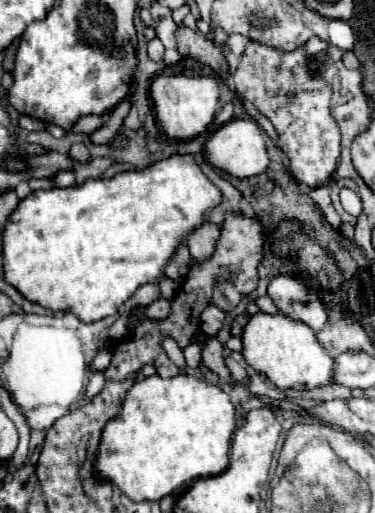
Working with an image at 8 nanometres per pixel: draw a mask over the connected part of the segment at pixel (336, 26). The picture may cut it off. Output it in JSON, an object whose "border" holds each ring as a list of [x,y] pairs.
{"border":[[[331,20],[329,22],[329,40],[333,46],[343,48],[343,50],[351,50],[355,36],[351,26],[345,20]]]}

